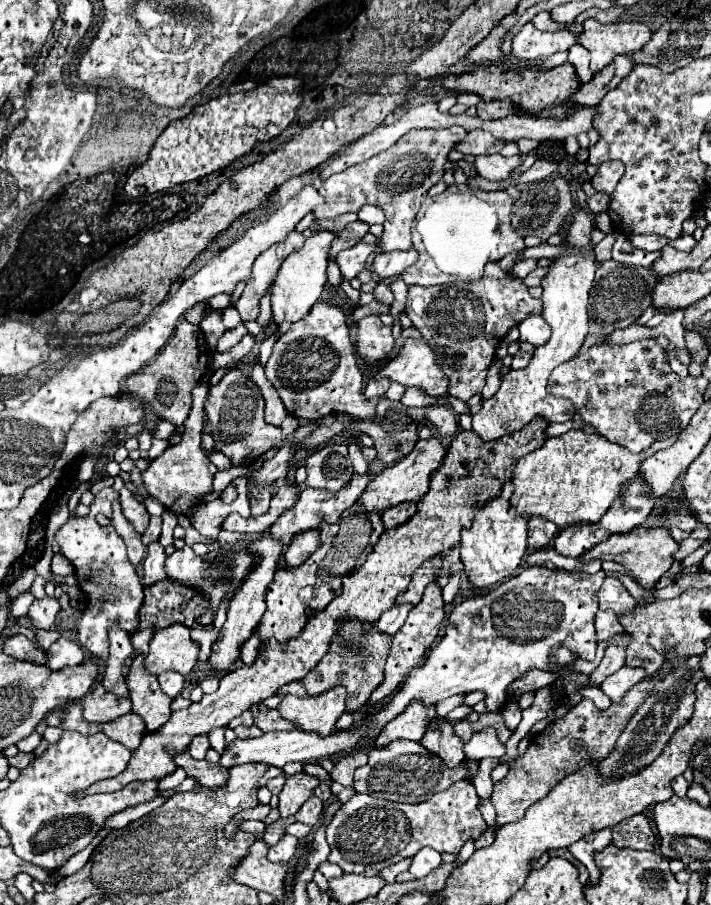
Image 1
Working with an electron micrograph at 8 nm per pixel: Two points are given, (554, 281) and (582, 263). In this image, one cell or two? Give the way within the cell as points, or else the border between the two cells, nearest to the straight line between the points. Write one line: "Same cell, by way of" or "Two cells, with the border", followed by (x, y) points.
Same cell, by way of (570, 275)

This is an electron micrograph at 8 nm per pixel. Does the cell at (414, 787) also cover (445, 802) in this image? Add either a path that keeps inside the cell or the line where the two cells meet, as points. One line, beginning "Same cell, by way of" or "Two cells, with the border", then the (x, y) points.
Two cells, with the border (358, 793), (372, 794), (373, 796), (393, 802), (418, 804), (426, 802), (434, 795), (443, 792), (443, 790), (447, 790), (455, 782), (468, 779)

